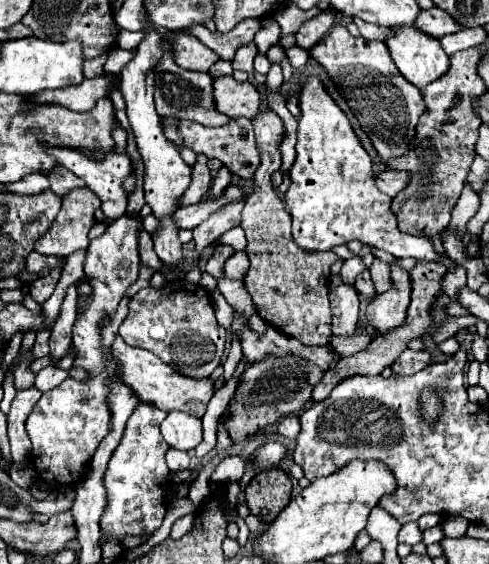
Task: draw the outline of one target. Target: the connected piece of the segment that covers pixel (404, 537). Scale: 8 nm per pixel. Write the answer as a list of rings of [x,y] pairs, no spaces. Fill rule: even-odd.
[[[412,521],[412,523],[406,523],[406,525],[402,525],[402,529],[400,529],[398,541],[400,541],[400,543],[416,545],[416,543],[422,541],[422,531],[418,529],[418,525],[416,525],[414,521]]]

